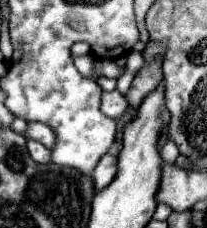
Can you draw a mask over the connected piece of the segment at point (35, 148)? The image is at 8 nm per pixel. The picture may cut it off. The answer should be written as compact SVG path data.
M27 139L27 149L29 149L29 155L33 161L37 161L37 163L49 163L51 161L51 151L47 147L43 147L39 141Z

